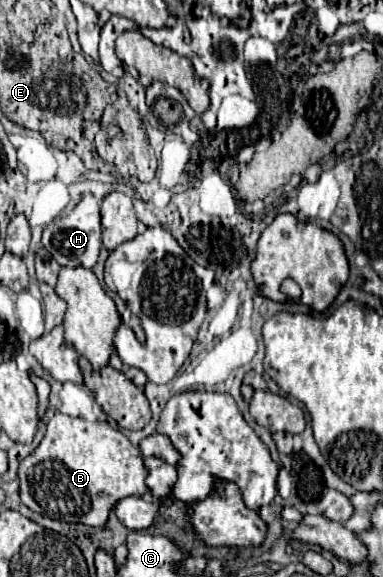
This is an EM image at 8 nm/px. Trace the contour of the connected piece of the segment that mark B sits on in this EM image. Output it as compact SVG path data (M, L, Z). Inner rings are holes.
M55 413L45 425L45 437L33 453L19 463L19 495L31 511L83 525L105 525L111 507L129 495L147 493L147 469L129 439L105 421L89 423L81 417ZM49 459L61 465L49 465Z

